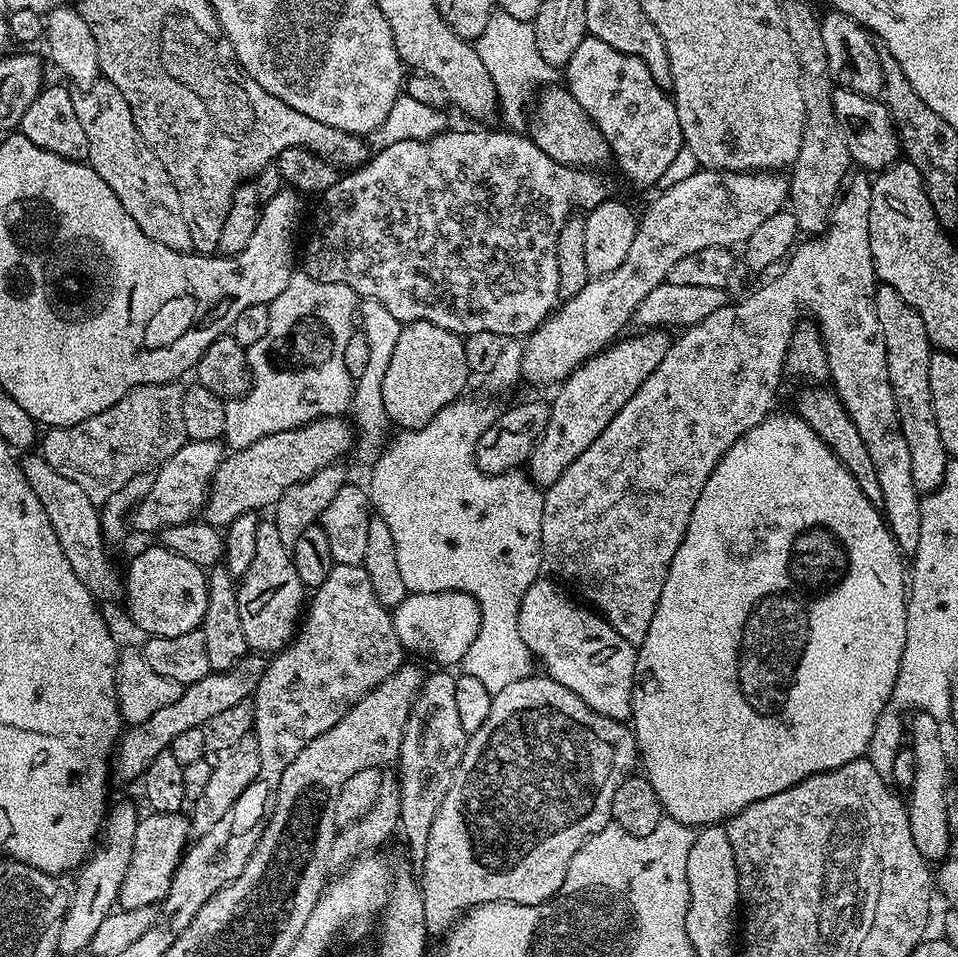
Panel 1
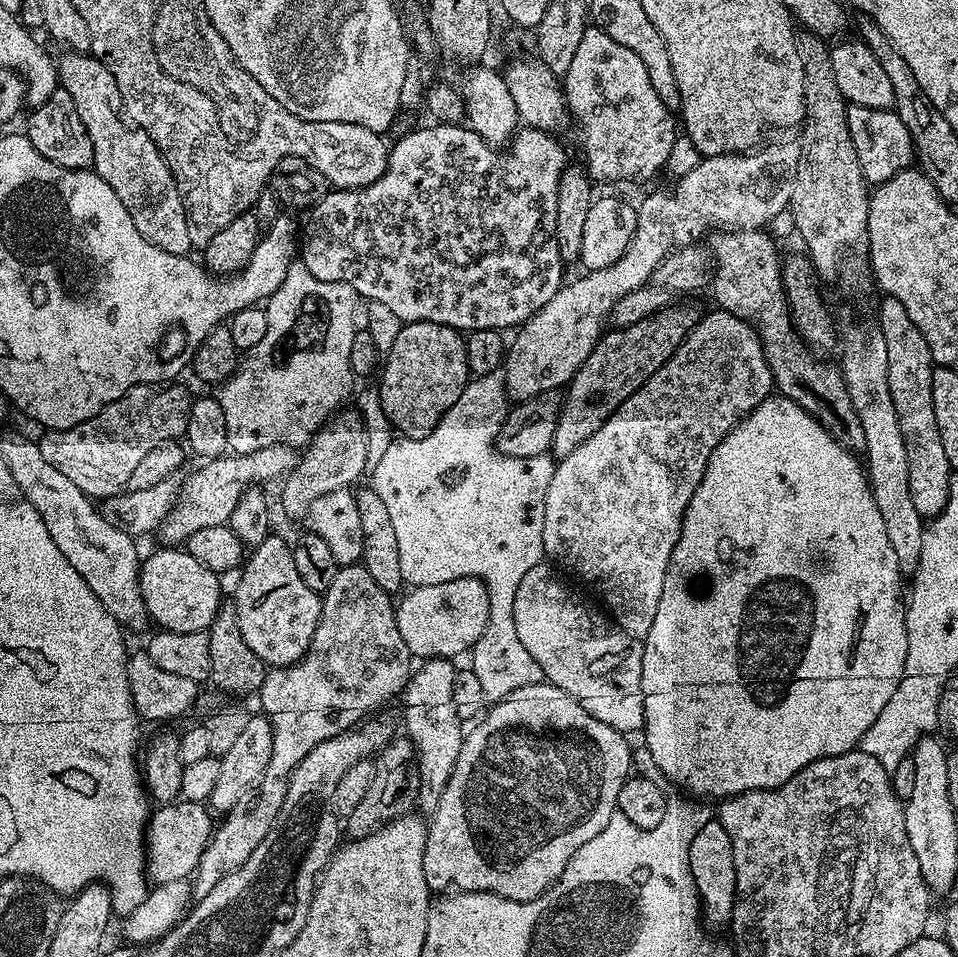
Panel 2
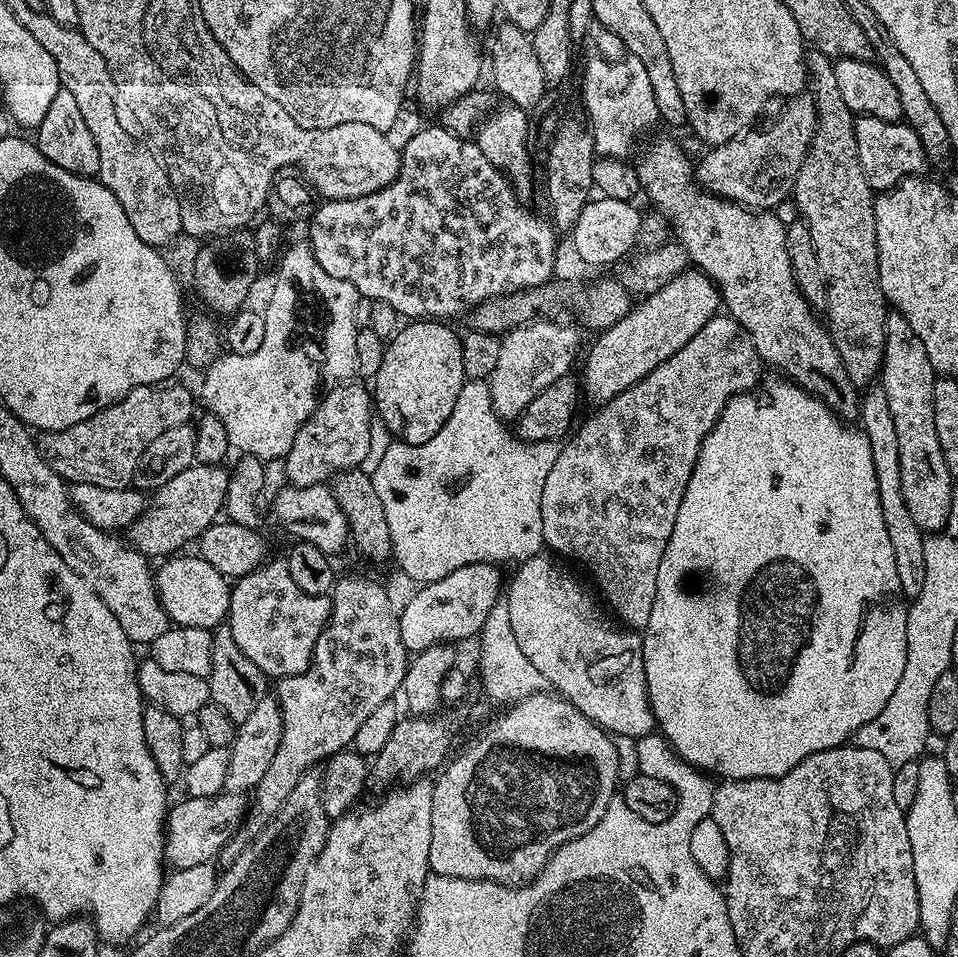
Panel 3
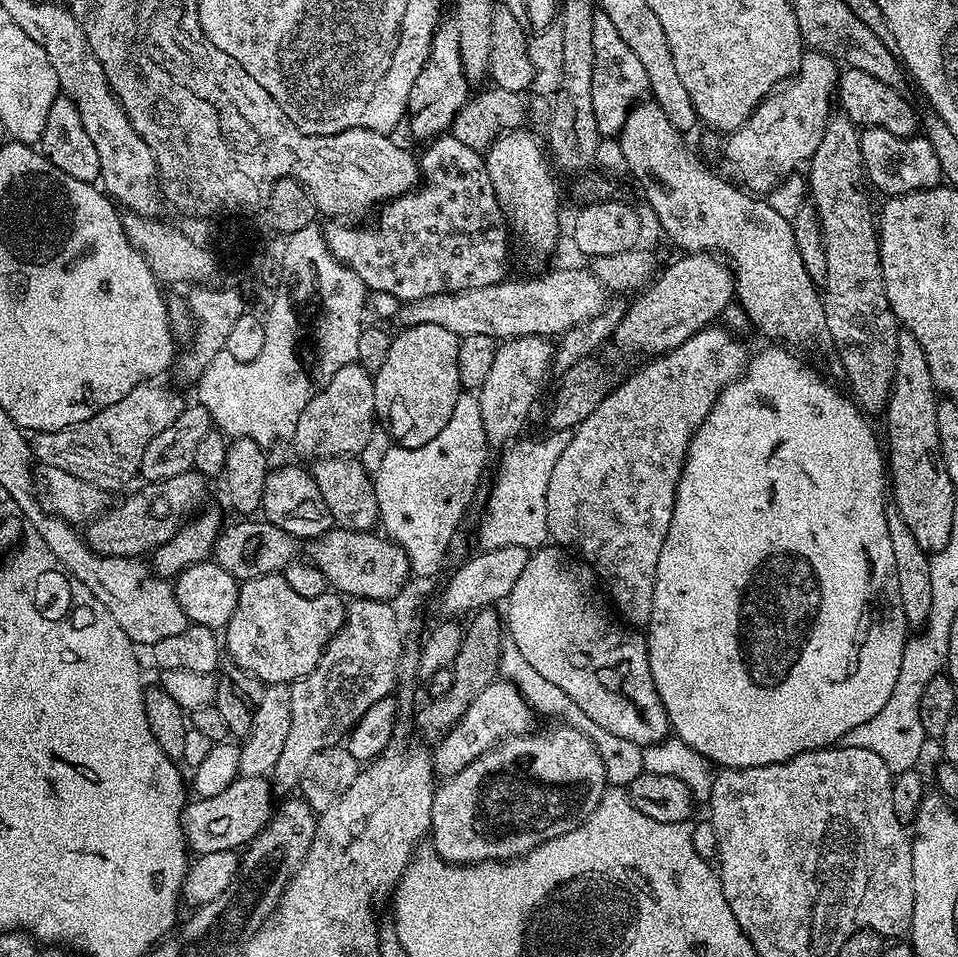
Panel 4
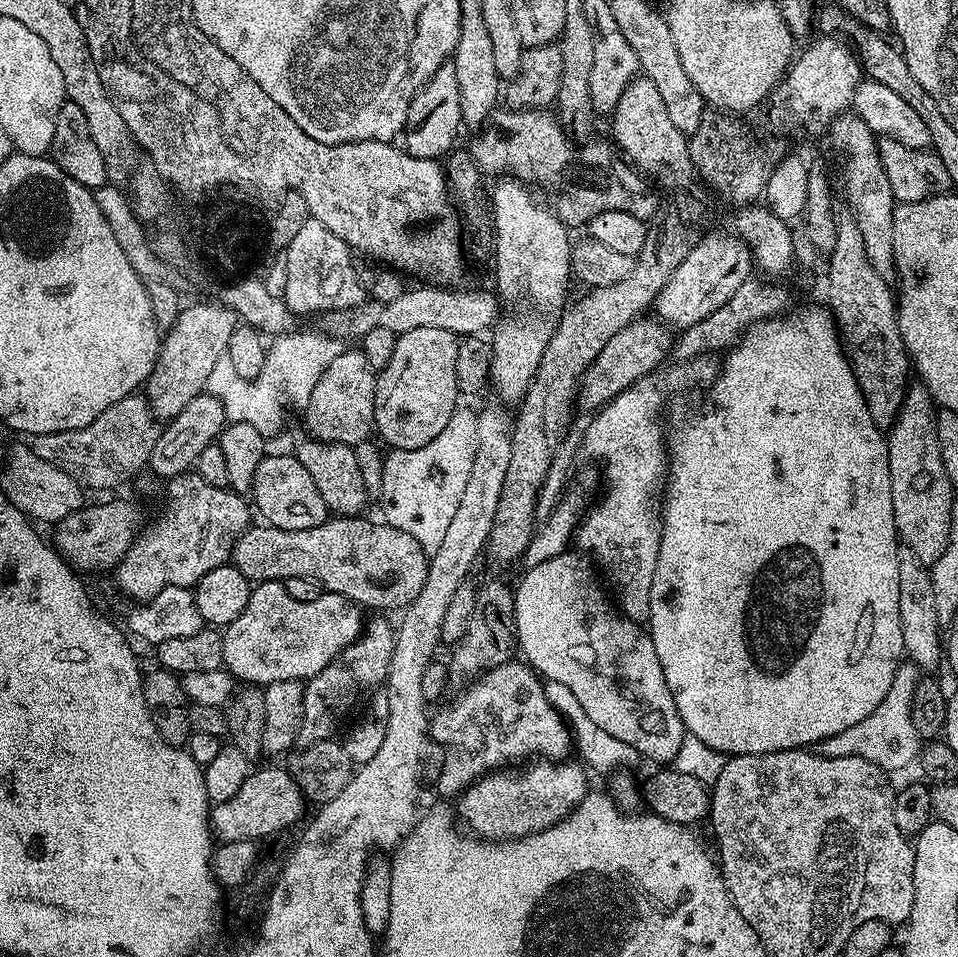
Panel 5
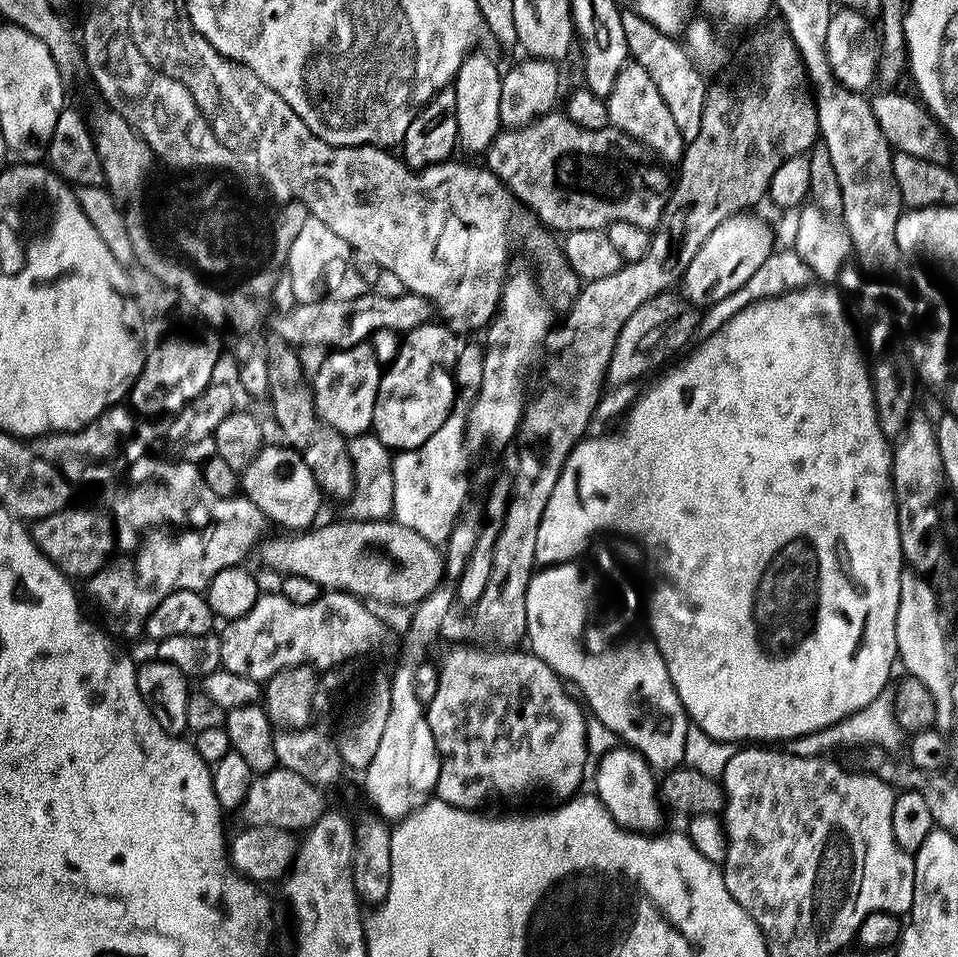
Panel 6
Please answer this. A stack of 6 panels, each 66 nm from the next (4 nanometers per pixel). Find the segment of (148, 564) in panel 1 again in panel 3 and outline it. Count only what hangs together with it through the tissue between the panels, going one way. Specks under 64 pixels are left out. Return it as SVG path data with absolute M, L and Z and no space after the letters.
M188 554L173 555L161 563L164 565L160 569L155 569L156 593L173 625L215 630L227 621L232 584L229 577L218 574L199 554L184 555Z

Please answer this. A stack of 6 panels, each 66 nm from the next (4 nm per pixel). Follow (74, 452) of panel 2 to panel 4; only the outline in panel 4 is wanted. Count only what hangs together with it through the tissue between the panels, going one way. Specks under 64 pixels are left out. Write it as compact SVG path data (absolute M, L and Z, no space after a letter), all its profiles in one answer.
M156 382L139 384L126 394L126 398L114 402L114 406L106 406L106 410L94 414L94 418L86 418L86 422L53 432L31 433L33 457L43 467L66 470L66 474L74 474L74 478L82 478L105 490L120 488L132 479L136 480L146 446L186 407L186 400L178 393L158 385Z

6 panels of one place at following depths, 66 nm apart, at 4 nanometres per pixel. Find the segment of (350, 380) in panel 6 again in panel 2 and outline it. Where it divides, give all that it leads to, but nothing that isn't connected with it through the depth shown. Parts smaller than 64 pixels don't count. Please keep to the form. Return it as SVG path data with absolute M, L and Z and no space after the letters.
M340 410L325 423L319 432L313 435L310 443L303 449L302 455L288 475L283 477L280 488L280 504L292 520L303 521L310 506L322 494L334 490L352 488L356 479L366 472L366 430L359 411Z

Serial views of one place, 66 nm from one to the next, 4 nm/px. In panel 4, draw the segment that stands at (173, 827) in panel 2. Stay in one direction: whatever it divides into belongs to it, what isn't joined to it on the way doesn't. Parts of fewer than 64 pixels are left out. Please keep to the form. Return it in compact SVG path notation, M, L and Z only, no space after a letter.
M237 776L222 794L214 798L196 798L185 803L182 817L184 839L196 856L215 854L217 850L236 852L252 843L252 839L272 821L274 815L273 793L262 776Z

